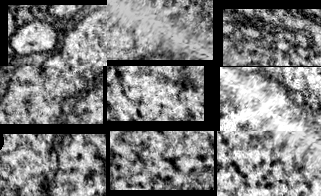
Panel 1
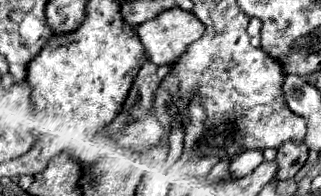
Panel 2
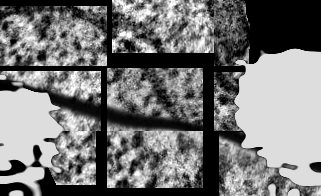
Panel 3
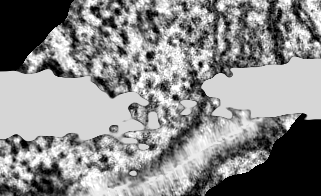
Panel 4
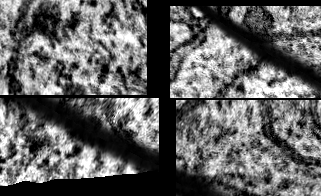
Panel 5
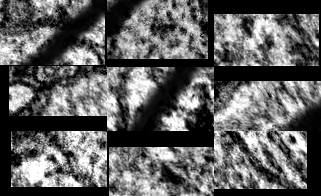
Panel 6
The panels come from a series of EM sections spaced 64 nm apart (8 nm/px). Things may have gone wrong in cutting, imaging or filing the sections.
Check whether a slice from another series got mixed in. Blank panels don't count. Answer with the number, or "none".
2

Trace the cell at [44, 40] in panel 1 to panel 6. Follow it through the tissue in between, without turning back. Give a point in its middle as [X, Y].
[20, 95]

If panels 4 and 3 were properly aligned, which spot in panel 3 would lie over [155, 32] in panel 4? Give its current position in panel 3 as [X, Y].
[144, 144]

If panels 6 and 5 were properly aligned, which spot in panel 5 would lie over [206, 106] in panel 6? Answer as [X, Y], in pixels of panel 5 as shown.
[135, 66]

